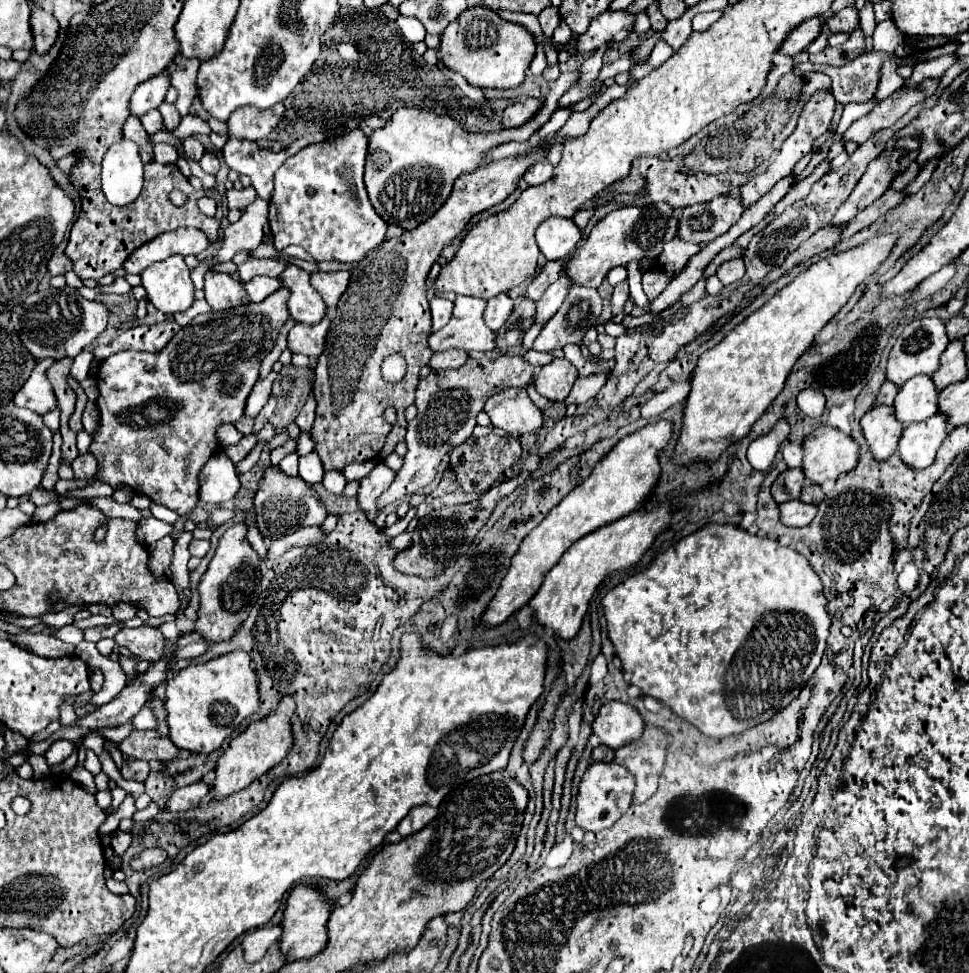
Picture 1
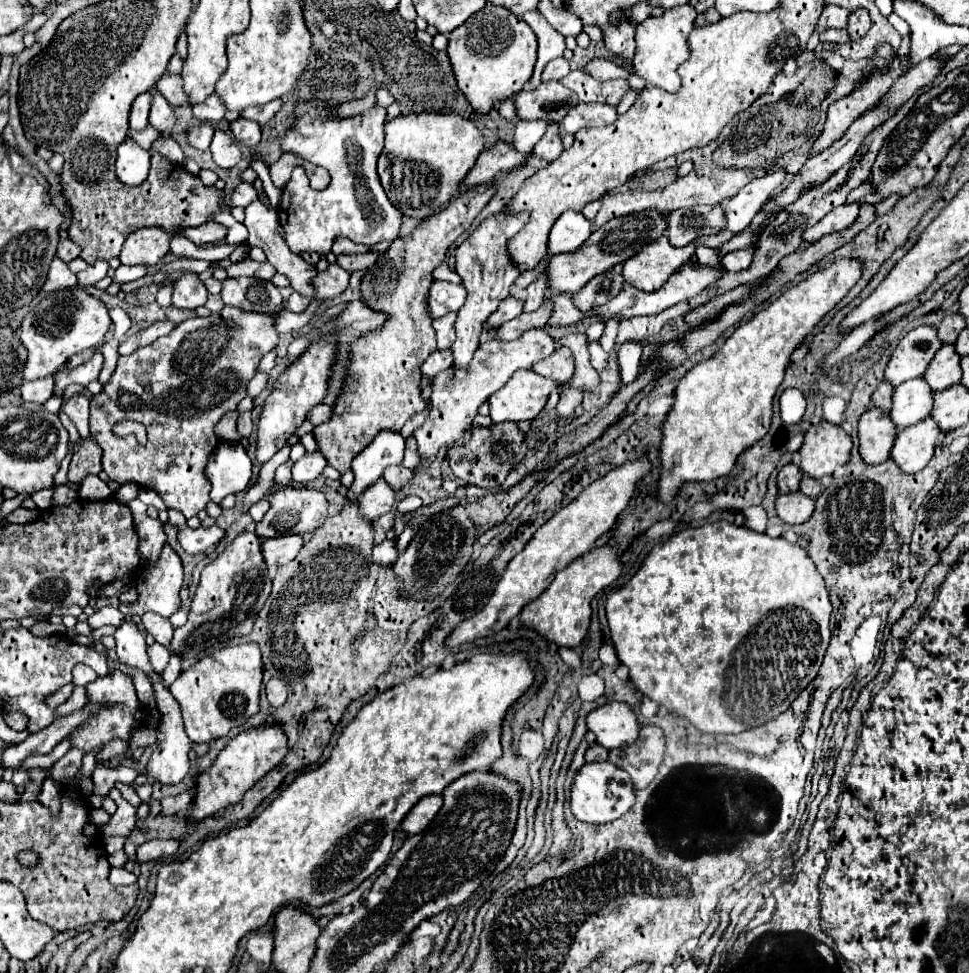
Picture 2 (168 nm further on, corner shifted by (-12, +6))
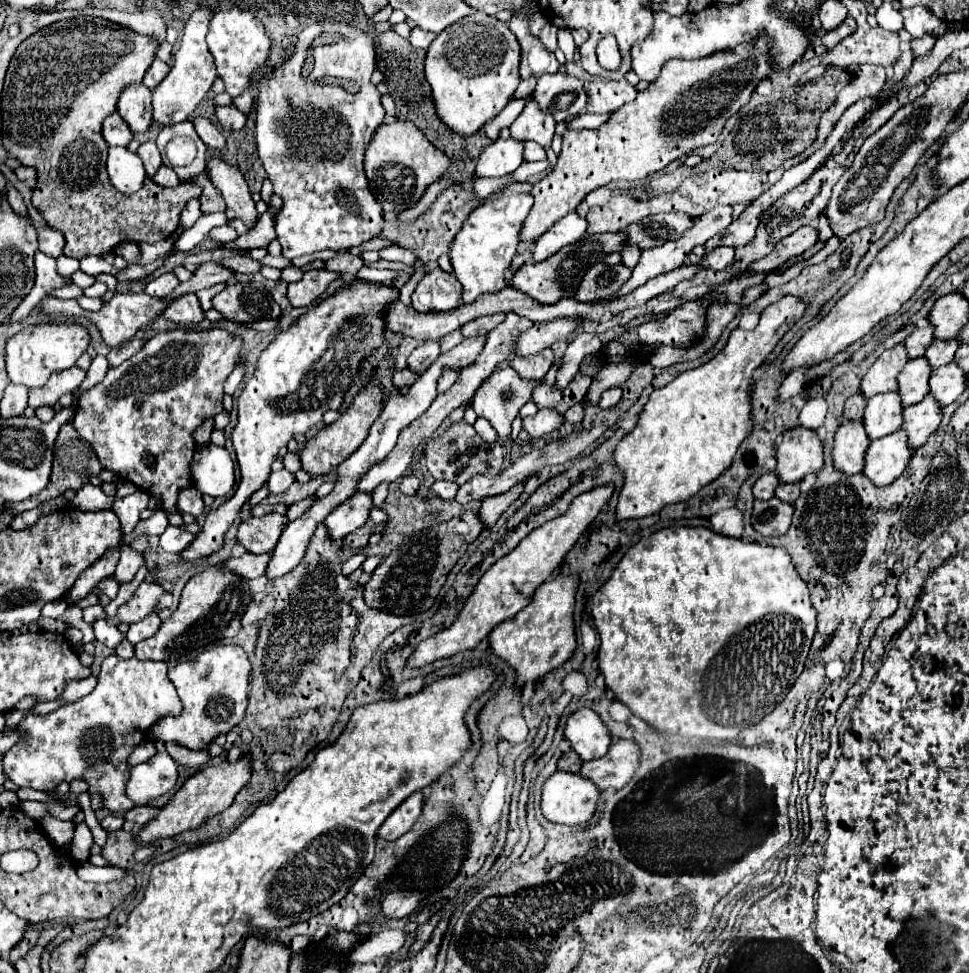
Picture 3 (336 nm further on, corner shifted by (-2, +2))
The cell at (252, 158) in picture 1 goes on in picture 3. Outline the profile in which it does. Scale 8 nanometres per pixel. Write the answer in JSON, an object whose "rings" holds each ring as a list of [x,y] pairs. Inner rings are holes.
{"rings":[[[216,106],[216,118],[226,130],[242,130],[246,116],[236,106]]]}

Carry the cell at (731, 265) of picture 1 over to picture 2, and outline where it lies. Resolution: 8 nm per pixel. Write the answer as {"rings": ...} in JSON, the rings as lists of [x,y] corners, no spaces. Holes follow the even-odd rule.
{"rings":[[[748,246],[744,250],[734,250],[722,256],[722,266],[728,272],[742,272],[752,264],[754,258],[754,246]]]}

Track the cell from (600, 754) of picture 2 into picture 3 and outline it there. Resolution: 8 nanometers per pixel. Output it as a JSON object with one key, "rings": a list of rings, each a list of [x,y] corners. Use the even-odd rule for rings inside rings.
{"rings":[[[568,752],[558,760],[558,770],[566,770],[566,772],[578,772],[582,766],[582,760],[578,758],[576,752]]]}

